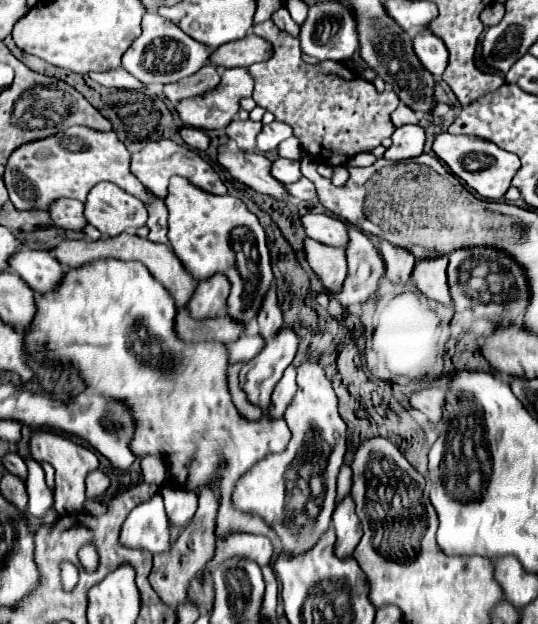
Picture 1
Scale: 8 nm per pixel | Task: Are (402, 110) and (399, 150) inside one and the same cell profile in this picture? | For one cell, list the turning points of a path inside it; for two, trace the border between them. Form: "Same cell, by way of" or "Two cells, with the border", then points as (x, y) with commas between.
Two cells, with the border (396, 128), (408, 127), (410, 124), (422, 123)

